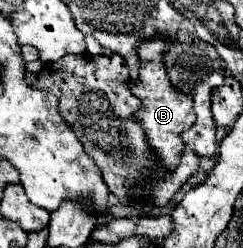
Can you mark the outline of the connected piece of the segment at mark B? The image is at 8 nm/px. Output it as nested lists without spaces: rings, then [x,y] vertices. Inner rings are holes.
[[[152,38],[140,46],[138,50],[140,62],[142,62],[140,80],[134,86],[130,86],[130,90],[142,100],[142,114],[138,114],[138,120],[144,126],[144,132],[148,134],[150,146],[154,146],[158,158],[162,158],[162,164],[166,166],[166,170],[172,170],[178,166],[182,150],[184,150],[180,132],[192,126],[196,116],[192,110],[190,96],[174,90],[168,76],[164,74],[164,62],[160,62],[160,54],[164,54],[166,44],[168,42],[164,42],[164,38]]]

